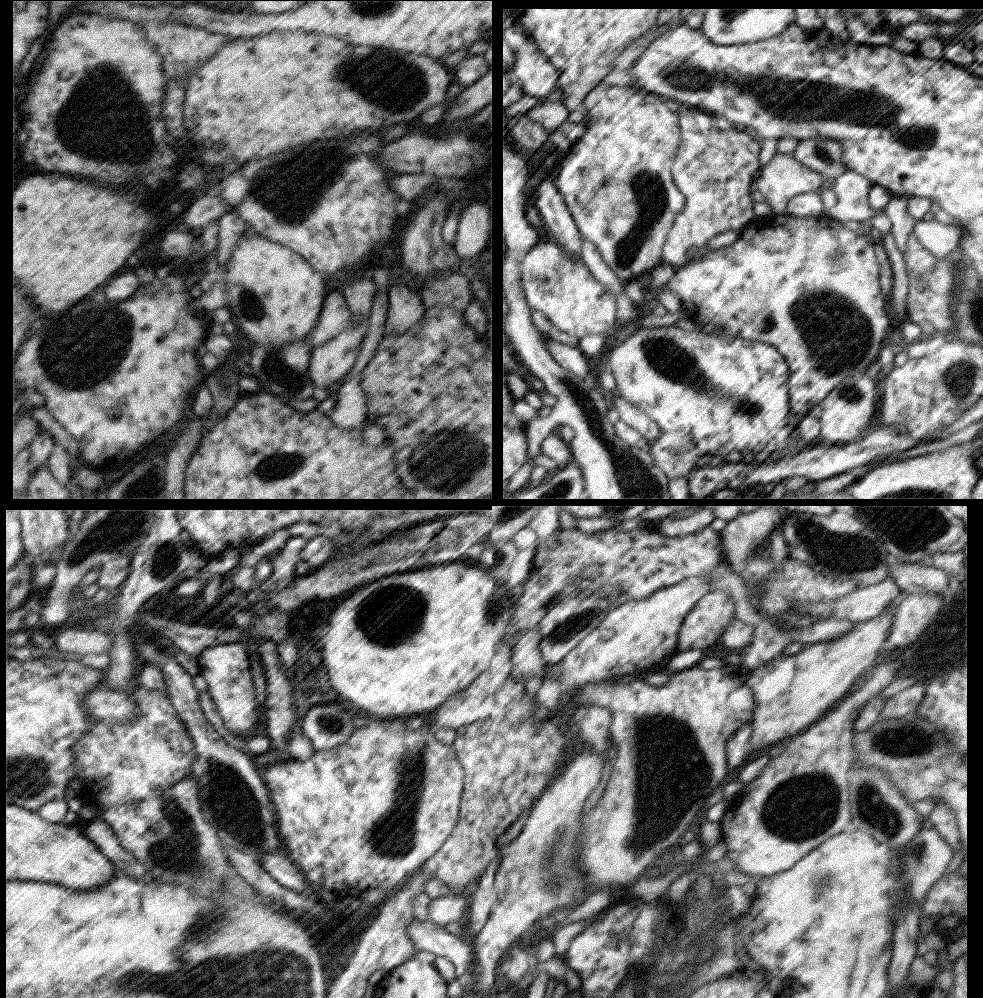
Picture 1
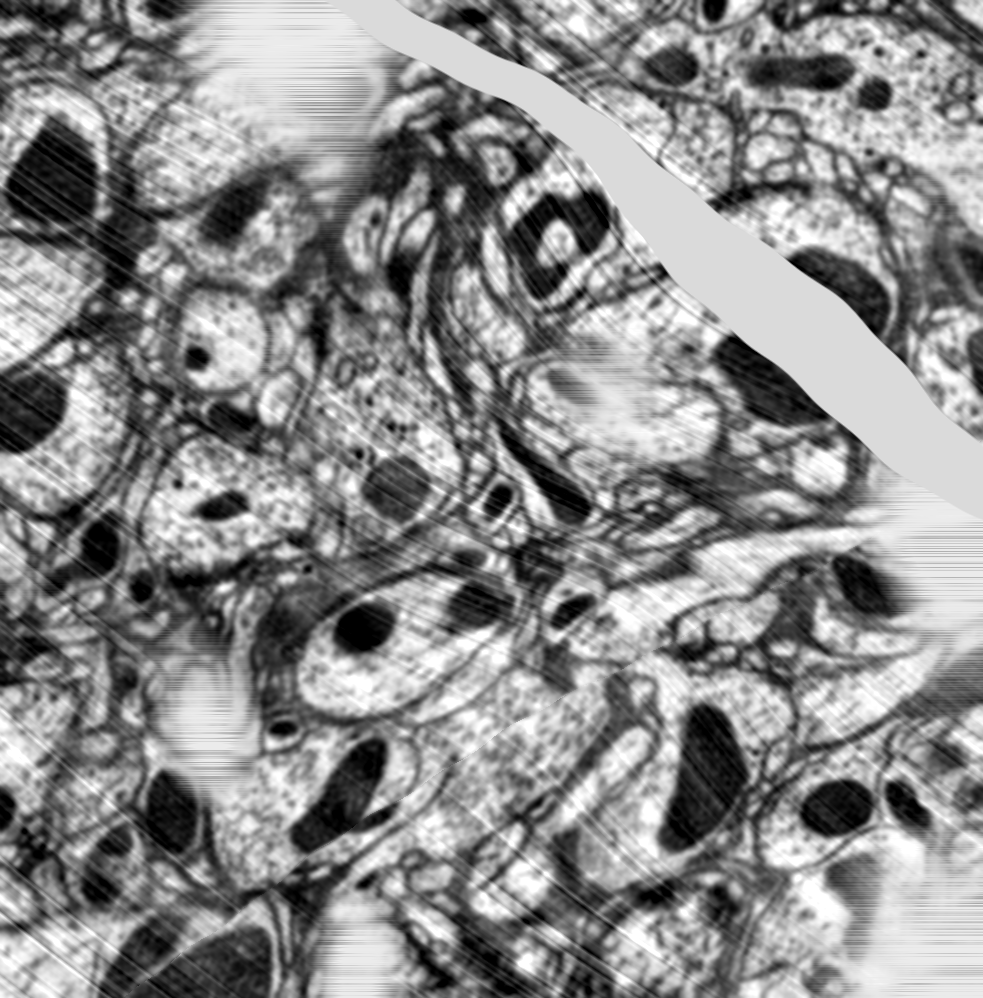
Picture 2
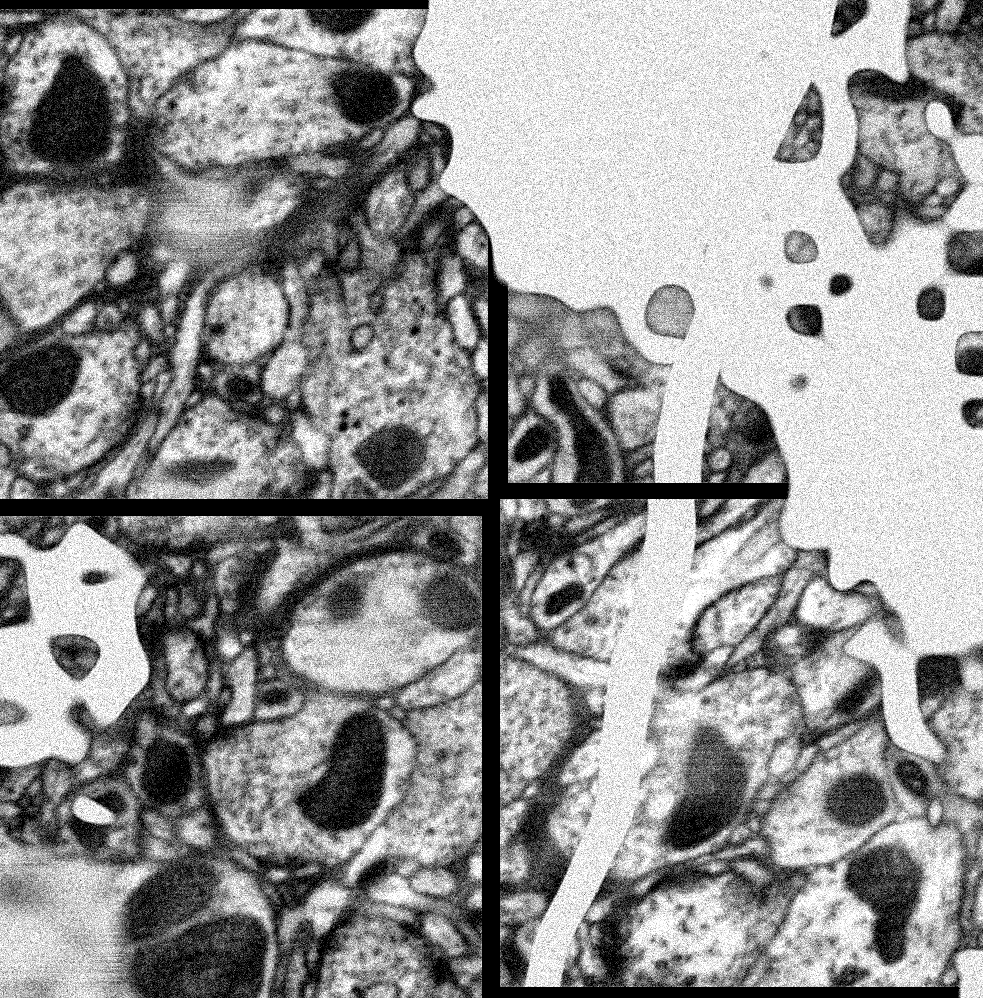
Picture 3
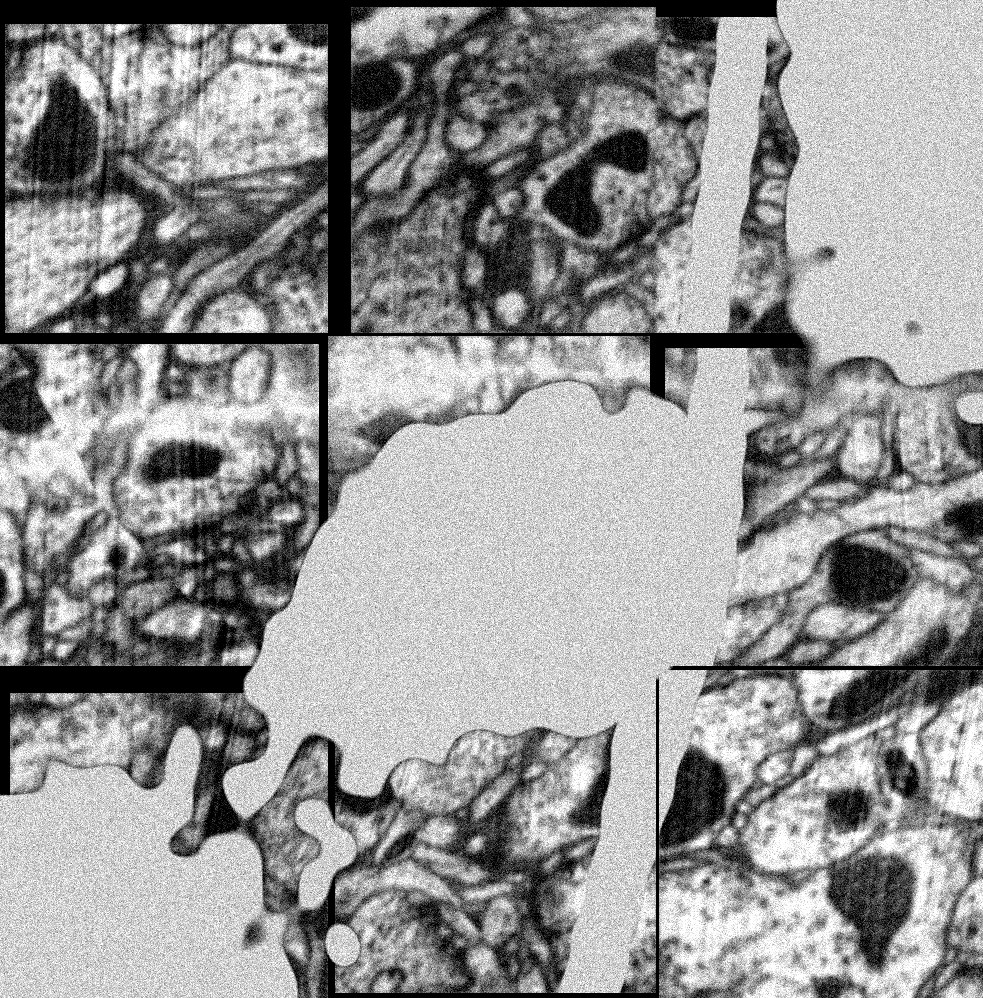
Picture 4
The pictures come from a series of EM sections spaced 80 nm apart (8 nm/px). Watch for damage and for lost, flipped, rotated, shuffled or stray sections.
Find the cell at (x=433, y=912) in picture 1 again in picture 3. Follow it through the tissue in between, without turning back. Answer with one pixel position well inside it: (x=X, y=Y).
(x=438, y=882)

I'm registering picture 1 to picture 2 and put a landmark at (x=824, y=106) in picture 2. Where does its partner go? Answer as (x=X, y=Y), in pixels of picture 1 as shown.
(x=865, y=142)

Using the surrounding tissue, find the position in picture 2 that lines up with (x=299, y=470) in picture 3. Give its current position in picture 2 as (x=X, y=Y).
(x=302, y=510)

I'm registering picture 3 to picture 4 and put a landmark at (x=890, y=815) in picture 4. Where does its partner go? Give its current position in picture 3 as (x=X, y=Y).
(x=898, y=804)

